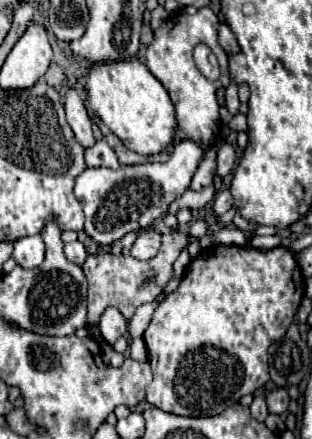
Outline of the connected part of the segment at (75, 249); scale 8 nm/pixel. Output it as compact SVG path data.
M75 240L75 242L71 242L71 244L65 244L63 252L65 252L65 258L67 258L69 262L79 264L79 266L81 266L81 264L85 262L85 258L87 258L87 252L85 252L85 248L83 248L83 244L81 244L79 240Z

